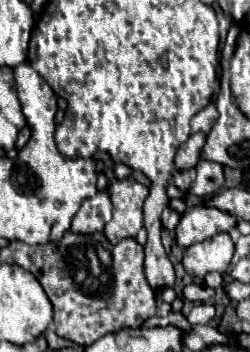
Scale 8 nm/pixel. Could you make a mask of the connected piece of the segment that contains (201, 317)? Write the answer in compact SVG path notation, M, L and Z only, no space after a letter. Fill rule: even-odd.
M194 302L190 306L184 304L182 314L186 316L186 320L190 324L210 324L216 316L216 308L212 304L206 304L206 302Z

